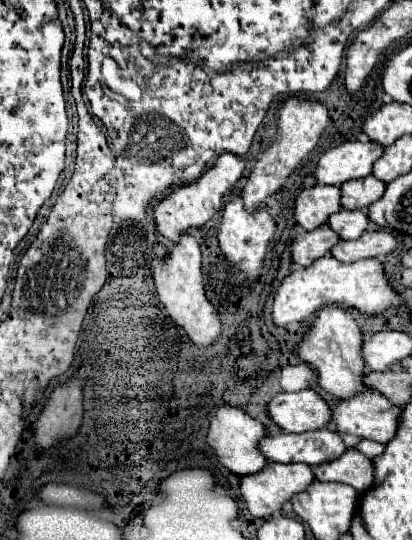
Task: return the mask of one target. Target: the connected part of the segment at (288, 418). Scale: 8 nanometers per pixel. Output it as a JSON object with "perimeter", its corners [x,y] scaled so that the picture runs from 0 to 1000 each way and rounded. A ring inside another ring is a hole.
{"perimeter":[[[765,722],[692,726],[653,744],[653,770],[692,800],[745,800],[799,789],[803,752]]]}

